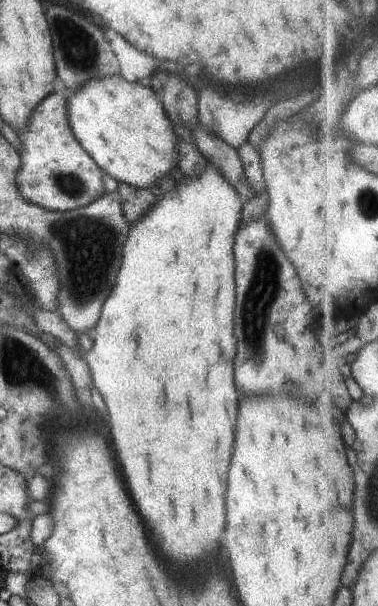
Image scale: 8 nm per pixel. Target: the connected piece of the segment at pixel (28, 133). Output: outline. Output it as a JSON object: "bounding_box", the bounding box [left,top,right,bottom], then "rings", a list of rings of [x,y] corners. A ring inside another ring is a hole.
{"bounding_box":[16,92,106,212],"rings":[[[52,92],[36,106],[28,127],[19,133],[21,159],[16,175],[18,193],[50,212],[68,212],[90,205],[106,194],[103,169],[82,149],[68,123],[68,103],[62,93]]]}

